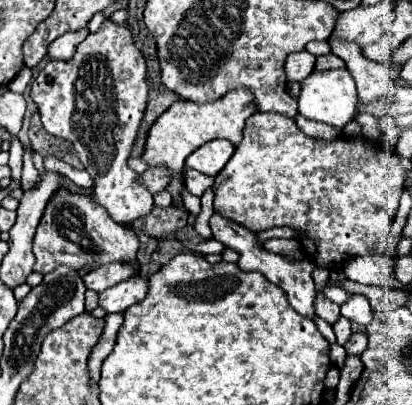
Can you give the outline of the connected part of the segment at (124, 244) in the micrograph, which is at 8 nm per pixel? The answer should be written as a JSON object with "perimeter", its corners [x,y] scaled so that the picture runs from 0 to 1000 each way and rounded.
{"perimeter":[[[141,464],[126,494],[112,504],[102,543],[83,583],[83,672],[117,677],[141,657],[238,662],[277,642],[330,642],[335,583],[311,553],[277,548],[257,514],[218,494],[209,474],[175,474],[165,464]]]}

